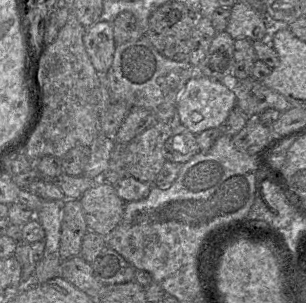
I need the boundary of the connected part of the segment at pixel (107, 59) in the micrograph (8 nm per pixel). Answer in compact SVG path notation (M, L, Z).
M98 21L87 27L84 46L95 70L104 75L112 65L116 47L112 23Z

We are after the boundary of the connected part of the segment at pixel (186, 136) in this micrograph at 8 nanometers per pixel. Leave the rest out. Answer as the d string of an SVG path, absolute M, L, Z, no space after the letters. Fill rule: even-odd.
M173 123L171 134L164 144L166 161L184 164L198 152L196 135L181 123Z

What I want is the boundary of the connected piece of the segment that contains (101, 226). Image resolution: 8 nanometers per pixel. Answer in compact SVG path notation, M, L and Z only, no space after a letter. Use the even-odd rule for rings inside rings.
M105 181L96 182L79 200L88 230L103 237L108 237L117 227L126 207L126 202L117 195L114 186Z

